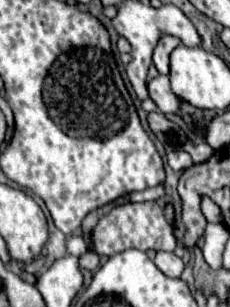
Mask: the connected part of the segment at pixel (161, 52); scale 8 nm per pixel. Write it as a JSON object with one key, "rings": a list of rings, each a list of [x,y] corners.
{"rings":[[[166,35],[158,41],[158,45],[154,49],[154,65],[156,65],[160,75],[168,75],[168,65],[170,65],[168,57],[174,51],[174,47],[178,47],[178,45],[180,45],[180,41],[176,37],[170,37],[170,35]]]}

